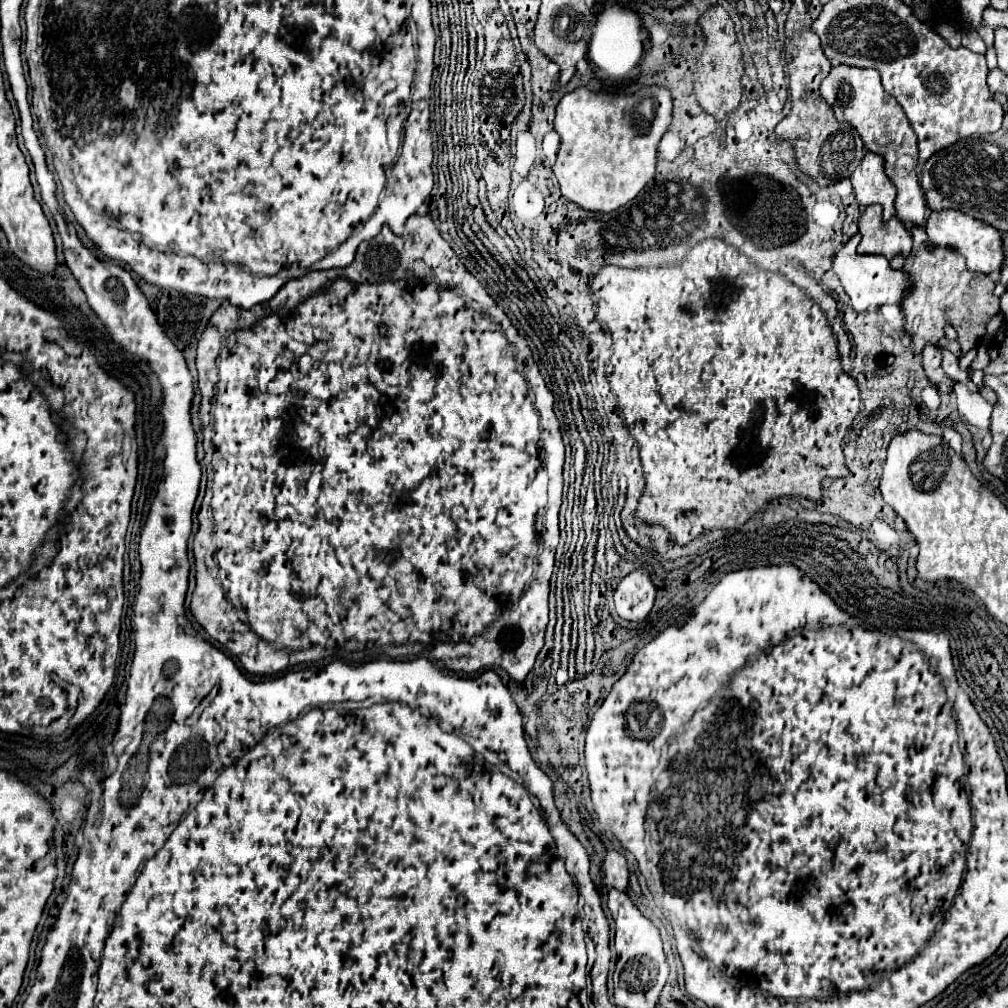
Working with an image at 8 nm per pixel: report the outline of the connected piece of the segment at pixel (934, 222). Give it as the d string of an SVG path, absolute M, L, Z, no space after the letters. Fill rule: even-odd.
M933 211L927 221L927 235L933 245L949 245L955 247L965 259L967 269L975 273L991 273L1003 265L1003 239L1001 233L995 231L989 223L971 219L961 211Z

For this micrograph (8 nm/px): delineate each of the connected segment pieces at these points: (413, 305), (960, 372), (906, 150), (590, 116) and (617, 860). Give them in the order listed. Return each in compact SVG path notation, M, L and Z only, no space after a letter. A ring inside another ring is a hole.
M411 215L407 225L405 225L405 231L407 231L407 235L411 235L411 239L407 239L407 243L411 243L411 247L415 247L415 255L411 255L411 259L415 259L415 275L411 275L411 279L399 279L399 283L347 283L347 279L343 279L343 275L339 275L339 269L313 271L313 273L307 273L301 279L291 279L289 283L285 283L279 289L279 293L271 301L267 301L263 305L255 305L253 309L249 309L251 315L255 315L255 319L251 319L251 323L239 323L239 319L243 319L243 309L239 309L235 305L229 305L229 303L227 303L227 309L219 307L213 313L213 317L229 317L229 311L231 311L231 317L233 317L231 321L233 323L223 327L223 331L209 331L209 327L211 327L211 321L209 321L207 329L203 331L203 335L199 339L199 347L197 347L199 391L201 391L203 399L209 399L209 403L205 403L205 407L203 407L203 399L201 399L199 417L201 417L201 423L203 423L203 437L205 437L203 445L205 445L205 449L213 451L213 459L211 459L211 465L213 465L213 494L211 489L212 477L209 477L206 495L198 513L199 531L194 535L193 539L197 587L195 587L193 597L191 597L191 609L193 609L193 617L205 627L205 631L213 639L217 639L231 655L239 657L239 661L243 663L245 671L249 671L253 675L273 675L273 673L279 673L281 669L291 667L291 665L299 665L299 663L307 663L307 661L319 661L325 651L329 651L329 653L333 653L337 657L347 657L347 661L369 661L375 655L391 657L393 649L407 647L407 653L411 653L415 649L413 651L415 657L417 655L431 657L441 667L445 667L449 671L459 671L461 669L463 673L477 673L481 669L501 667L501 669L505 669L509 673L511 679L523 681L527 677L527 673L533 669L535 657L537 657L537 653L543 647L545 627L547 627L547 621L549 621L549 609L547 609L549 579L551 579L551 573L553 573L553 557L555 557L555 549L557 549L559 543L559 507L561 507L562 501L562 473L563 463L565 463L565 445L563 445L563 439L561 439L559 421L557 421L555 411L553 411L555 397L547 389L547 385L545 385L545 381L543 381L543 377L541 377L541 373L537 369L537 363L535 363L535 359L531 355L527 339L517 333L517 329L513 327L513 323L509 321L505 311L493 301L493 297L485 291L485 287L463 267L463 263L457 259L455 251L441 237L441 233L435 227L433 219L429 215Z
M943 349L943 369L953 381L959 381L959 383L969 381L969 369L961 369L959 359L949 349Z
M837 65L831 69L831 73L821 83L821 95L823 99L833 107L839 121L847 121L857 129L861 135L865 147L873 153L879 153L885 159L885 173L897 187L897 199L895 209L897 217L909 227L911 223L923 225L925 223L925 199L923 191L917 179L917 139L915 131L909 125L909 119L905 111L899 107L897 99L891 97L879 79L879 71L875 69L859 69L859 67L847 67Z
M657 85L641 87L631 95L595 93L587 87L563 95L555 117L561 147L553 165L563 197L587 211L601 213L615 211L635 199L655 175L657 145L669 129L671 117L671 91Z
M607 849L603 857L603 879L607 887L615 887L619 891L627 889L627 883L629 883L627 863L625 863L625 857L615 849Z

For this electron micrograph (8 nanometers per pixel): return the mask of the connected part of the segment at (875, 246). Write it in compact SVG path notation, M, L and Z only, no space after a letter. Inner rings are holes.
M871 205L865 207L863 215L859 217L859 233L861 233L861 243L859 243L859 253L867 255L885 255L887 259L893 259L895 255L909 255L911 251L911 233L903 223L899 223L897 217L891 217L887 223L883 223L881 217L881 207Z

